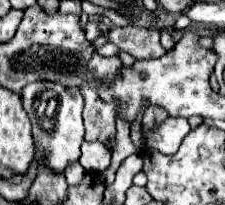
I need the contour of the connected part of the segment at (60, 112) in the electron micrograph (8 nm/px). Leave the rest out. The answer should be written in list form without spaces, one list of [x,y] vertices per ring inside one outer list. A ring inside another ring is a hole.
[[[56,82],[26,84],[20,92],[22,106],[32,122],[32,134],[36,140],[36,158],[44,160],[54,172],[64,172],[66,166],[80,158],[80,144],[84,142],[82,130],[82,94],[78,88],[64,88]]]

